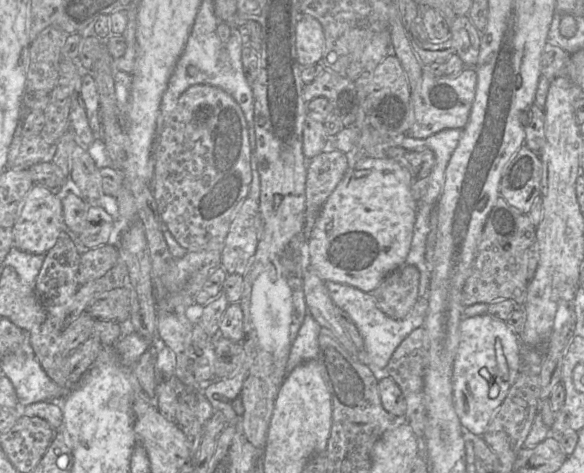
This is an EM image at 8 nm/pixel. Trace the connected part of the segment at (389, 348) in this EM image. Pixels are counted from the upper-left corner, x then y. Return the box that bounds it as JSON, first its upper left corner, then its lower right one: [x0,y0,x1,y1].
[326,282,428,373]

